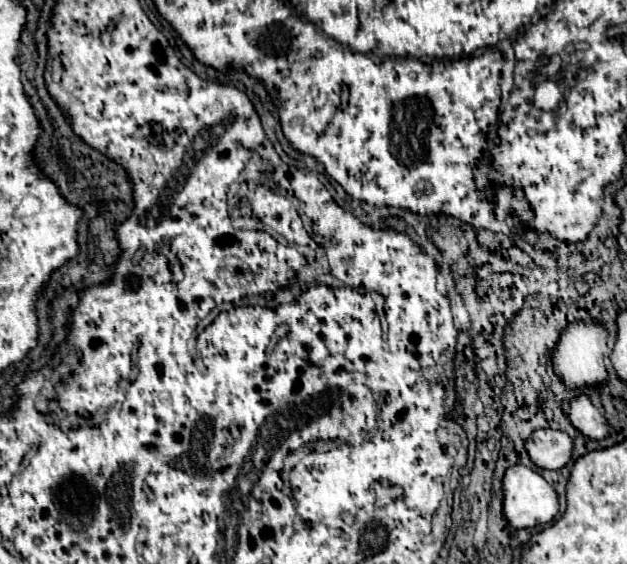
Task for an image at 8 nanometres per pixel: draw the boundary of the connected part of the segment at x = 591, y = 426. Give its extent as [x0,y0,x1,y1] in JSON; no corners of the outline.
[561,395,611,440]

